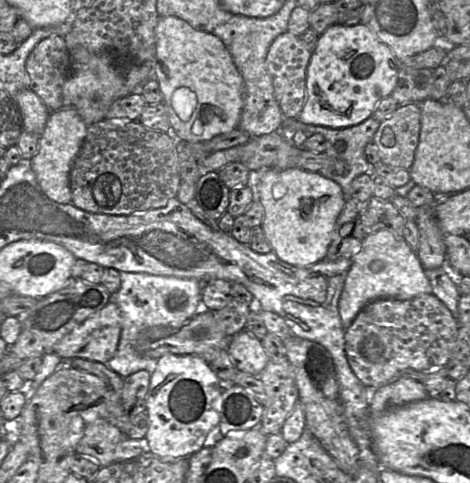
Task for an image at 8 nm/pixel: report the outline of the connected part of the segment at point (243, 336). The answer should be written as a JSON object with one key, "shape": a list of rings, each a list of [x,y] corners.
{"shape":[[[246,330],[230,338],[228,352],[238,370],[253,376],[259,376],[270,361],[261,340]]]}

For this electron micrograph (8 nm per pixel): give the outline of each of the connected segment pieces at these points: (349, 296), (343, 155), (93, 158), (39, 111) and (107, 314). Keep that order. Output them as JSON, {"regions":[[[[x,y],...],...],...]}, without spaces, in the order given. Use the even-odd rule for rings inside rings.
{"regions":[[[[385,229],[375,231],[364,238],[360,251],[352,257],[339,300],[342,326],[346,330],[371,301],[382,298],[408,300],[431,292],[430,281],[417,252],[410,248],[401,235]]],[[[372,116],[358,125],[347,128],[330,128],[325,126],[308,125],[299,122],[296,118],[285,118],[282,125],[283,127],[285,127],[282,135],[287,135],[288,132],[294,133],[296,130],[302,130],[308,135],[308,137],[313,133],[318,133],[325,137],[325,139],[327,140],[327,148],[325,153],[331,157],[339,158],[345,161],[347,170],[346,173],[343,175],[336,175],[328,170],[320,170],[318,173],[320,173],[323,177],[336,182],[342,188],[346,199],[350,197],[351,182],[353,181],[353,179],[363,173],[369,173],[370,167],[373,166],[370,165],[370,163],[366,159],[365,147],[367,146],[367,144],[372,142],[373,137],[377,129],[379,128],[380,122],[374,119]],[[340,140],[345,142],[344,151],[338,151],[335,148],[336,142]]],[[[104,119],[87,127],[69,179],[71,204],[86,212],[130,215],[164,207],[181,184],[175,137],[148,129],[138,120]]],[[[30,88],[20,90],[14,101],[21,116],[23,130],[40,136],[50,114],[45,104]]],[[[109,301],[59,341],[53,352],[64,361],[86,359],[106,364],[118,350],[121,332],[121,311]]]]}

